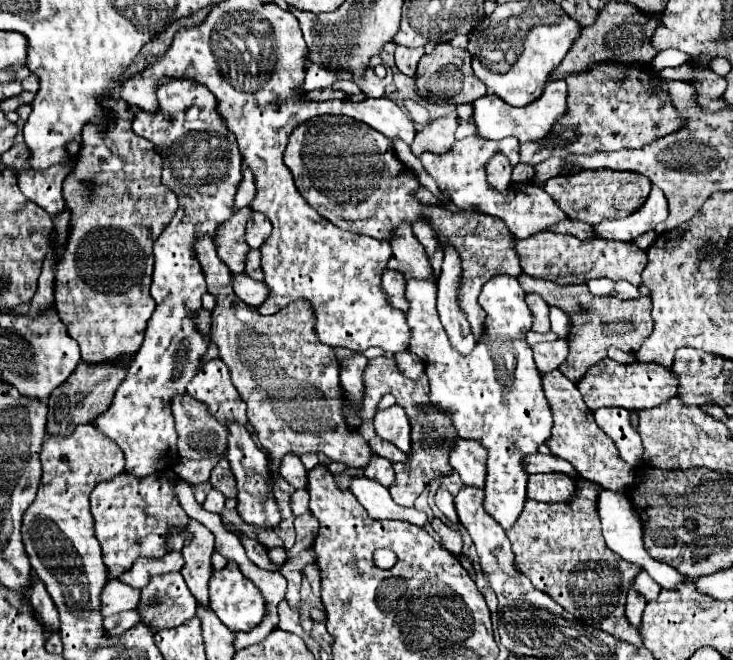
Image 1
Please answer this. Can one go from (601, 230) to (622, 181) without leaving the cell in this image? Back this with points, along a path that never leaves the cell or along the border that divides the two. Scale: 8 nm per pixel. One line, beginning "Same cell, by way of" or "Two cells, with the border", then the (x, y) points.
Two cells, with the border (590, 225), (598, 224), (603, 220), (624, 218), (629, 216), (629, 214), (633, 214), (635, 210), (641, 208), (645, 203), (652, 185)

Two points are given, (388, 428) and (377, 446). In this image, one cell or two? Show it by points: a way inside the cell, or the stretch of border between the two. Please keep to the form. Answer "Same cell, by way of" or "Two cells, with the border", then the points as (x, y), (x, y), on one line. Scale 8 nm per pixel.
Two cells, with the border (377, 437), (378, 439), (383, 439), (386, 443), (394, 444), (394, 447), (397, 447), (398, 451), (405, 452), (405, 454), (407, 454)

